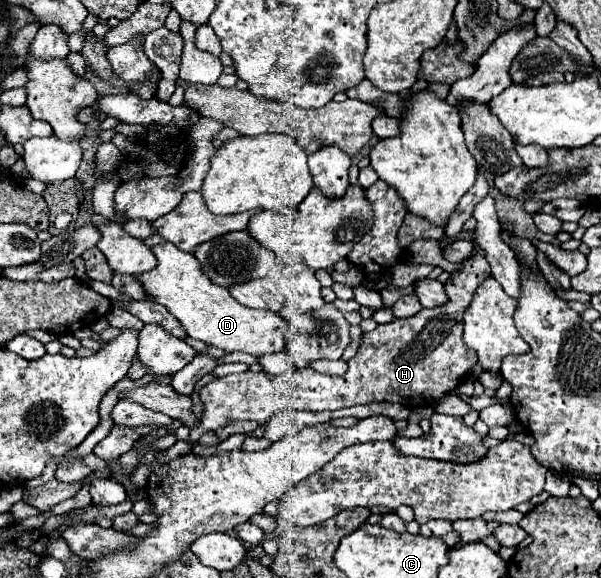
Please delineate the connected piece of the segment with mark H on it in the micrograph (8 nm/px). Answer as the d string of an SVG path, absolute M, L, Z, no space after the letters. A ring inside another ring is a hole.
M476 248L476 254L474 254L470 260L466 260L466 262L464 262L464 270L462 270L462 272L456 272L456 274L450 274L450 280L448 280L448 284L446 284L448 302L446 302L444 306L434 308L434 310L422 308L422 310L420 310L416 316L412 316L412 318L406 318L406 320L398 320L398 318L396 318L396 320L392 320L392 322L388 322L388 324L380 324L380 326L376 326L372 332L364 334L364 336L362 336L362 346L360 346L358 354L356 354L354 358L350 358L350 360L348 360L348 370L346 370L346 374L342 374L342 376L338 376L338 378L336 378L336 376L328 376L328 374L320 374L320 372L316 372L316 370L312 370L312 368L294 368L294 370L290 370L290 372L286 372L286 374L280 374L280 376L266 374L264 370L262 370L262 372L258 372L258 374L254 374L254 372L250 372L250 370L248 370L248 372L242 372L242 374L230 374L230 376L224 376L224 378L216 378L214 382L206 384L206 386L198 392L198 396L200 396L200 400L202 400L204 410L202 410L200 426L191 430L187 441L193 447L199 443L199 440L203 434L210 430L224 428L224 426L228 424L228 420L254 420L254 422L264 424L264 422L268 422L268 420L270 420L270 416L272 416L272 414L282 412L282 410L338 410L338 408L348 408L348 406L356 406L356 404L370 404L370 402L398 402L398 404L402 404L402 406L406 406L406 408L434 406L434 404L436 404L436 400L440 400L442 396L446 396L446 394L448 394L452 388L456 388L458 384L462 384L462 382L466 380L466 376L468 376L468 372L470 372L470 368L472 368L472 364L476 364L476 354L474 354L474 350L470 350L470 348L462 342L462 316L464 316L464 312L466 312L466 306L472 302L474 290L476 290L476 288L480 286L480 282L482 282L482 280L486 280L488 276L490 276L490 266L488 266L488 262L486 262L486 258L484 258L482 250L480 250L480 248Z

